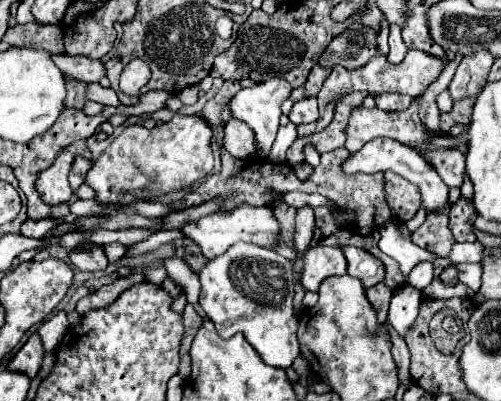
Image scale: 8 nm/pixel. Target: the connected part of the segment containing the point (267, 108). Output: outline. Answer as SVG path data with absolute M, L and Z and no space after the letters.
M267 80L253 88L241 88L231 100L229 110L233 118L245 122L253 132L261 154L267 156L279 130L281 104L291 94L285 80Z

